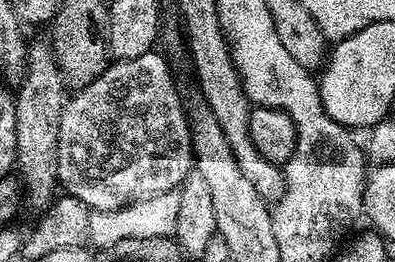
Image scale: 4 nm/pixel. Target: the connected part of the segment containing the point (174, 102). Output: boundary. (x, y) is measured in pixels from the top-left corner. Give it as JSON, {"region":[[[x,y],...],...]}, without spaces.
{"region":[[[158,50],[140,54],[140,58],[111,63],[100,78],[77,89],[62,108],[58,182],[69,195],[80,198],[80,202],[95,212],[126,208],[137,200],[175,191],[182,187],[194,167],[188,112],[185,107],[182,109],[170,64]]]}

